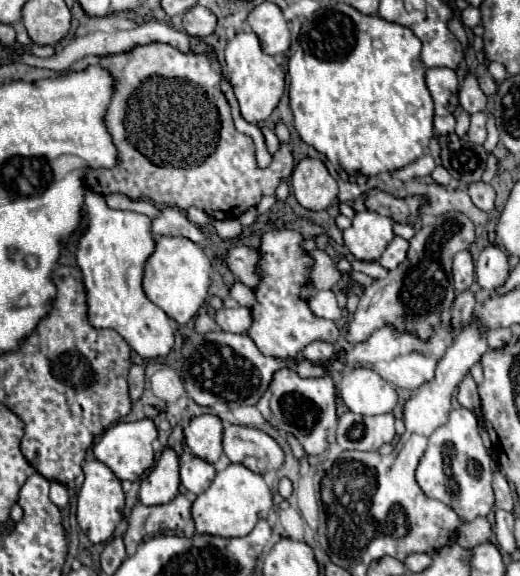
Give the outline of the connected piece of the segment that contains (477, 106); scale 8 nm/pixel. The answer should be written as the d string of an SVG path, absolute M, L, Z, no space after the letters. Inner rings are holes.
M468 75L464 79L464 83L460 87L460 93L458 93L458 101L468 115L474 115L474 113L486 109L486 95L480 91L474 75Z

